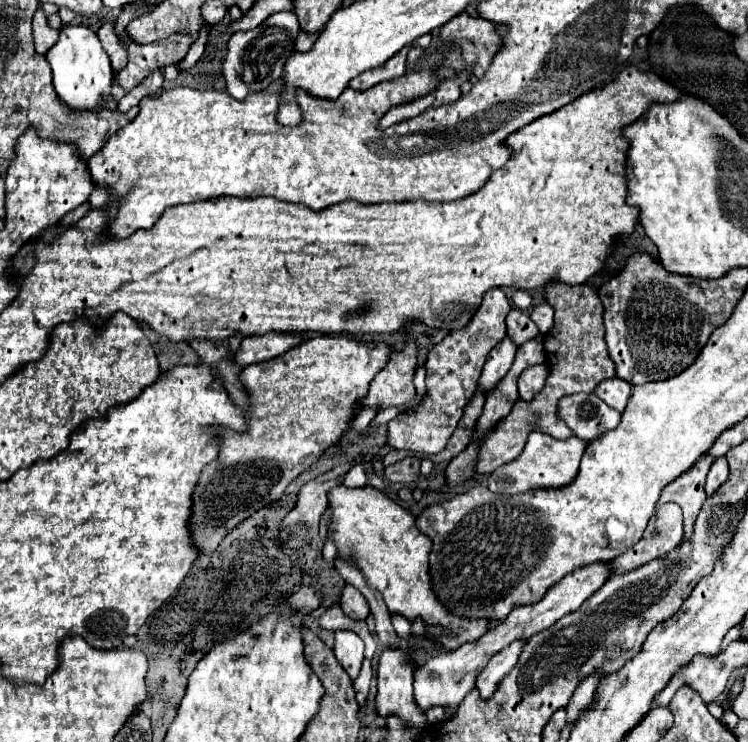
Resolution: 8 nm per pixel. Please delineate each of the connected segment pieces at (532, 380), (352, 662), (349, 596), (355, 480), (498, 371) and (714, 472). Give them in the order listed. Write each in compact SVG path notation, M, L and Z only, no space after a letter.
M535 365L525 369L519 377L519 399L531 401L543 389L547 375L549 375L547 365Z
M337 631L333 653L339 665L347 671L347 675L351 679L357 679L363 663L363 641L351 631Z
M345 585L343 597L341 597L341 609L345 611L347 617L355 621L365 621L369 617L367 599L353 585Z
M357 464L351 468L344 477L343 485L349 488L365 486L367 478L362 464Z
M509 337L503 339L503 343L499 343L495 349L491 349L491 353L487 355L487 363L485 363L481 377L479 377L479 387L483 393L493 391L499 385L499 381L507 375L507 371L513 365L515 351L517 349L513 347Z
M717 457L717 461L713 463L713 467L711 467L709 475L707 475L707 483L705 483L707 497L715 495L721 489L721 485L727 481L727 477L729 477L727 461L725 461L725 457Z

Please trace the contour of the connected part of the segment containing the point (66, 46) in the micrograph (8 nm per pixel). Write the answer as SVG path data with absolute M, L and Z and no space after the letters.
M67 25L59 31L57 43L45 53L51 71L53 71L53 85L63 103L81 111L81 109L95 109L101 107L107 97L111 95L113 83L113 69L107 53L103 51L97 35L83 25Z

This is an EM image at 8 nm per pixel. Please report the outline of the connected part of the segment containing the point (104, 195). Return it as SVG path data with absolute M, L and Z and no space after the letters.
M95 189L95 191L89 195L89 199L87 199L89 211L95 211L95 209L103 207L103 205L107 203L107 199L109 199L109 193L107 193L105 189Z

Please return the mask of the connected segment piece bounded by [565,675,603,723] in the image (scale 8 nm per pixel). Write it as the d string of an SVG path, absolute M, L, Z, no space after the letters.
M591 675L591 679L583 681L583 683L577 687L575 695L571 697L571 703L565 707L565 711L567 711L567 723L577 721L579 715L589 707L591 699L593 699L593 691L595 691L595 687L597 687L597 683L599 683L601 677L603 677L603 675Z

